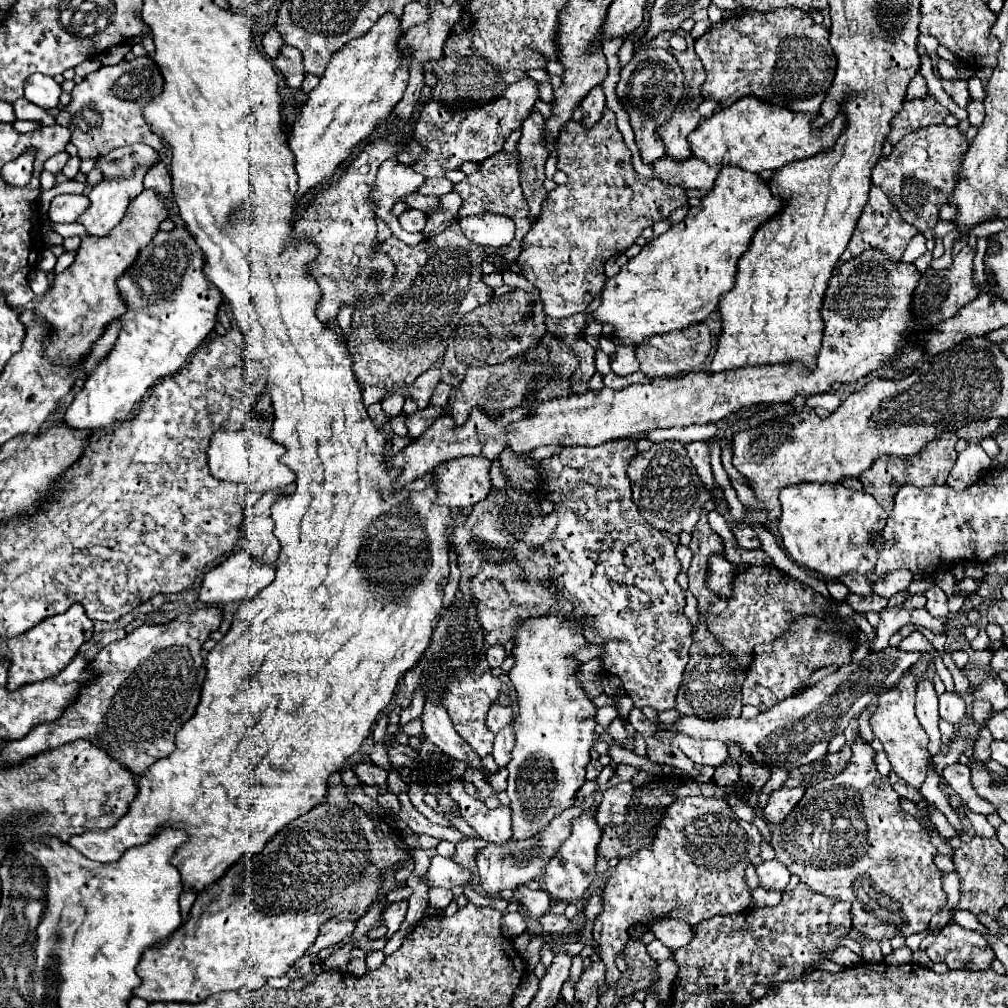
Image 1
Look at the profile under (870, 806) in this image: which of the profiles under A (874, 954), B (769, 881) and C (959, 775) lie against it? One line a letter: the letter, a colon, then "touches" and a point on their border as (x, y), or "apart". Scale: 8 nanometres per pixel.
A: touches (875, 938)
B: touches (783, 864)
C: apart

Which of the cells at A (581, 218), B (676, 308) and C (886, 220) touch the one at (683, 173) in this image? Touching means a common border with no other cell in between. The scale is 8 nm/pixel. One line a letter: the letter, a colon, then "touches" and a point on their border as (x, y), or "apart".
A: touches (667, 183)
B: touches (715, 181)
C: apart

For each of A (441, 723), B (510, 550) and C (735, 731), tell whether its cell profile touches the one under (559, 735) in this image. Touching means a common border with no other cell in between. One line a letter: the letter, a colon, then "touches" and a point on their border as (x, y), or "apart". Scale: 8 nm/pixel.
A: apart
B: touches (538, 617)
C: apart

